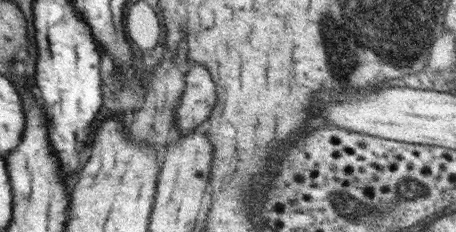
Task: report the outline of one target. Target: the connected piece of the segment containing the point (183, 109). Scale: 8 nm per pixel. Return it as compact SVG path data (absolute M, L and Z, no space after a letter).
M192 65L186 74L186 85L175 111L175 120L182 134L187 134L200 125L206 124L206 119L216 105L216 85L212 83L212 75L206 67Z

